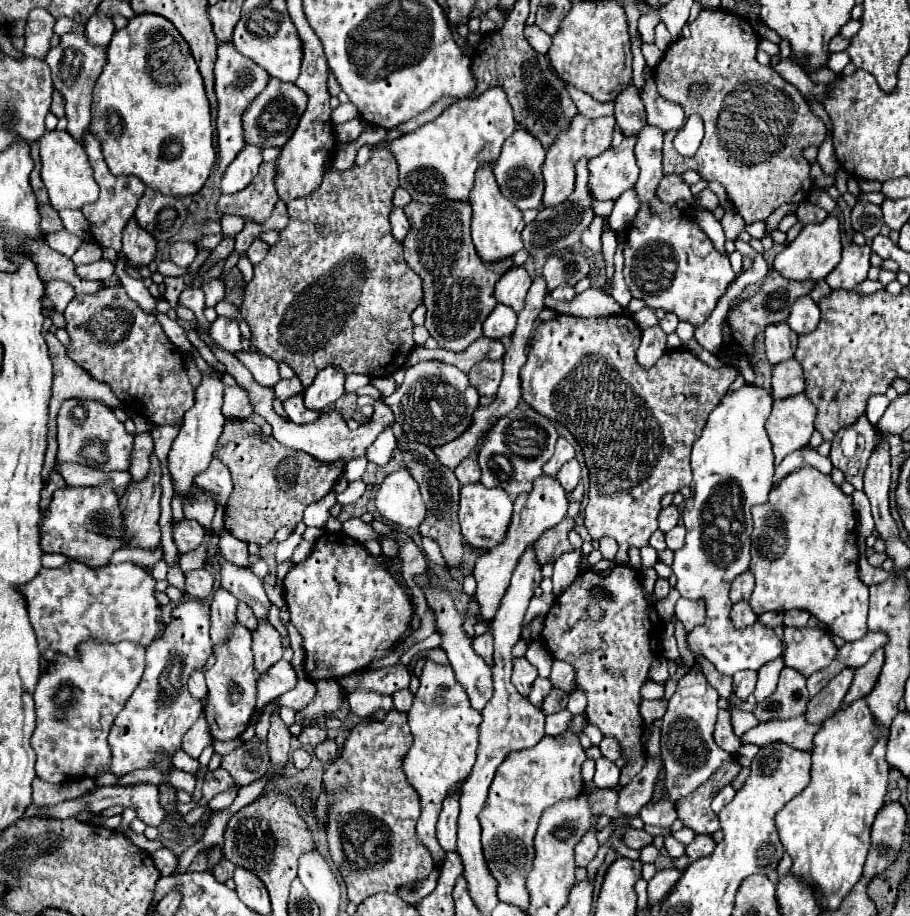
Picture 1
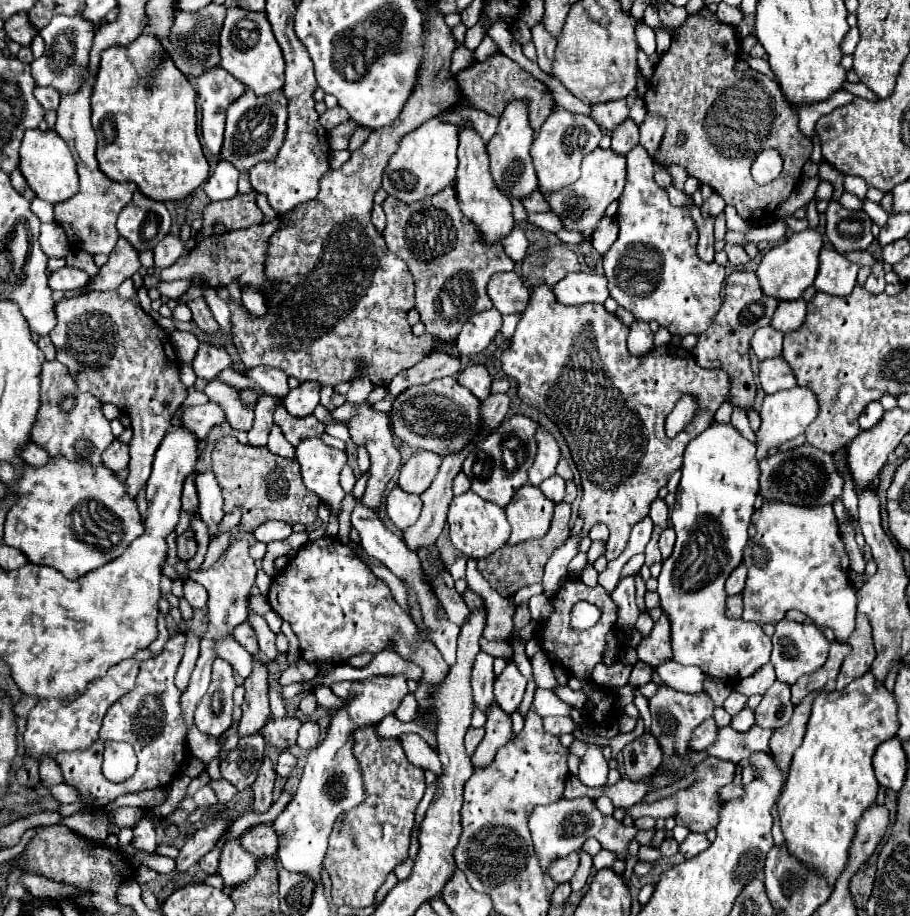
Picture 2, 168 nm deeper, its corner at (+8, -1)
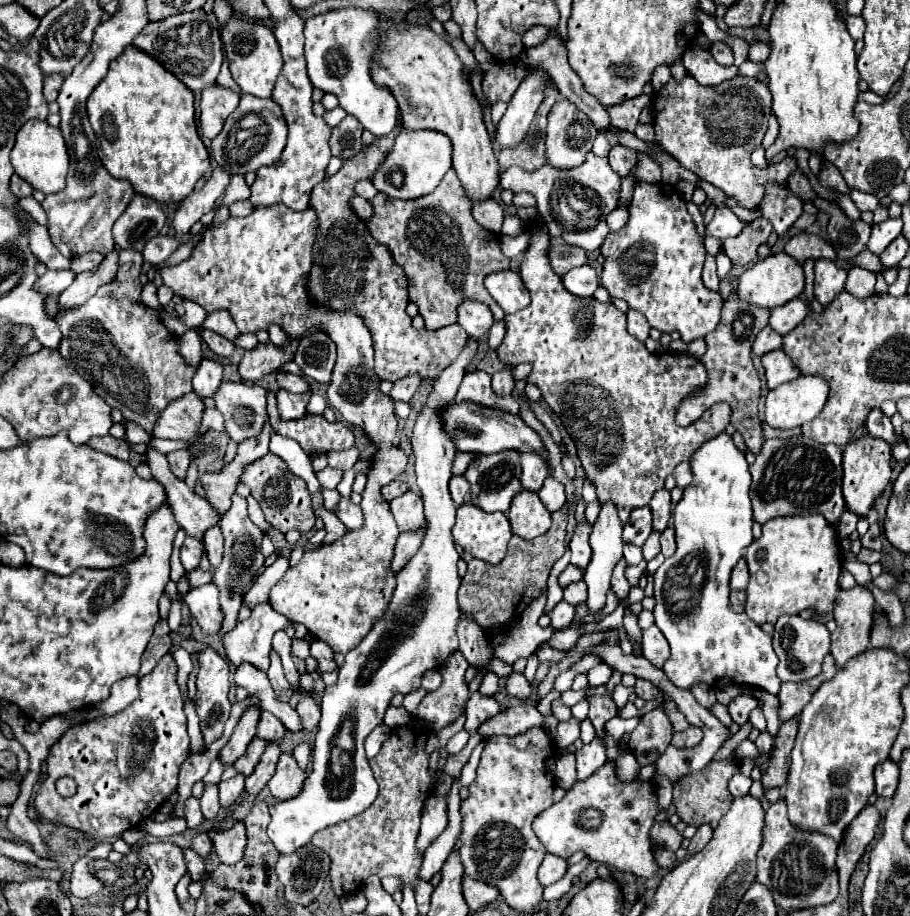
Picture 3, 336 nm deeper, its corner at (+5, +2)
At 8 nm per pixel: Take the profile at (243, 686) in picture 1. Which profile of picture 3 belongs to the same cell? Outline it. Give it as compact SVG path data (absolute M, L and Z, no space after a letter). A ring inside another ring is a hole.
M212 648L200 652L200 674L196 678L196 712L206 744L218 740L230 714L228 662Z

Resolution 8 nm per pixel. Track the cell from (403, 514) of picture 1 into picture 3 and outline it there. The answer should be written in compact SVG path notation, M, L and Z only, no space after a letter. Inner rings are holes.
M408 490L406 494L394 498L390 502L390 510L396 518L396 524L398 524L400 532L420 528L426 522L424 510L422 510L422 498L412 490Z

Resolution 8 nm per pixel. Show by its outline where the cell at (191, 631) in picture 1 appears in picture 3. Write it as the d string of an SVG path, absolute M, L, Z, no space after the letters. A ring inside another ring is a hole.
M168 652L150 674L140 678L140 696L130 706L126 706L114 716L102 716L98 720L68 728L68 732L64 732L62 738L52 744L46 758L48 778L40 786L34 800L40 820L60 822L70 828L82 830L84 834L88 834L88 838L102 840L134 828L142 820L150 818L164 800L168 800L168 796L176 790L180 766L190 756L190 738L186 732L186 714L182 704L182 692L176 682L176 672L176 660ZM62 776L70 776L78 784L78 790L72 798L62 798L56 792L54 784Z

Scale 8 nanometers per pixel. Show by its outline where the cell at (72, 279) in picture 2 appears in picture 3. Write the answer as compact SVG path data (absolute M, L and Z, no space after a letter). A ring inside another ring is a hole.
M48 270L44 276L38 278L38 284L34 284L34 288L46 296L58 296L74 282L74 276L76 272L72 270Z

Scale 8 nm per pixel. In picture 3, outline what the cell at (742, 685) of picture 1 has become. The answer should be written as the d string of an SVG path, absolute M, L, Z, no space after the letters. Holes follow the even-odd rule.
M740 694L736 696L730 704L728 704L728 710L730 710L730 716L736 724L744 724L748 720L748 714L758 706L758 700L750 694Z

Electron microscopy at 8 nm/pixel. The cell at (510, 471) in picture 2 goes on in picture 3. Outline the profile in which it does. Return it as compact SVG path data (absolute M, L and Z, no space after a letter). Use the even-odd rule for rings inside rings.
M514 450L496 452L496 454L476 454L476 458L470 462L468 470L464 472L464 478L472 486L470 488L472 504L480 506L486 512L508 512L512 498L522 490L520 456L522 454L514 452Z

